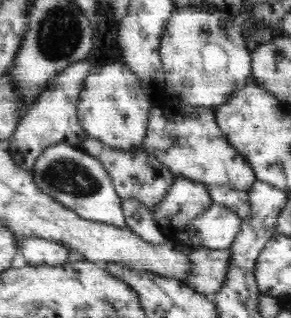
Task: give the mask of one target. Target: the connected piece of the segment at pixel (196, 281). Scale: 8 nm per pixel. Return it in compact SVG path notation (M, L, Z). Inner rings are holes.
M189 246L187 257L191 262L190 274L185 284L204 296L213 296L223 285L229 266L230 249L211 250L204 247Z

